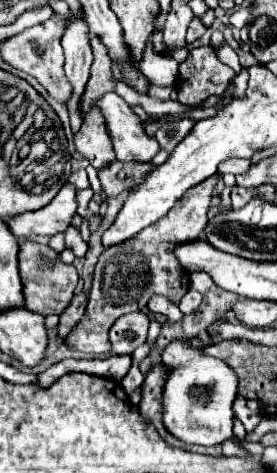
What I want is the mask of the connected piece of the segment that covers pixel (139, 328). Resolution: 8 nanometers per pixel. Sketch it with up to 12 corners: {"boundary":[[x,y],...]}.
{"boundary":[[124,314],[110,328],[114,354],[146,342],[148,316]]}

